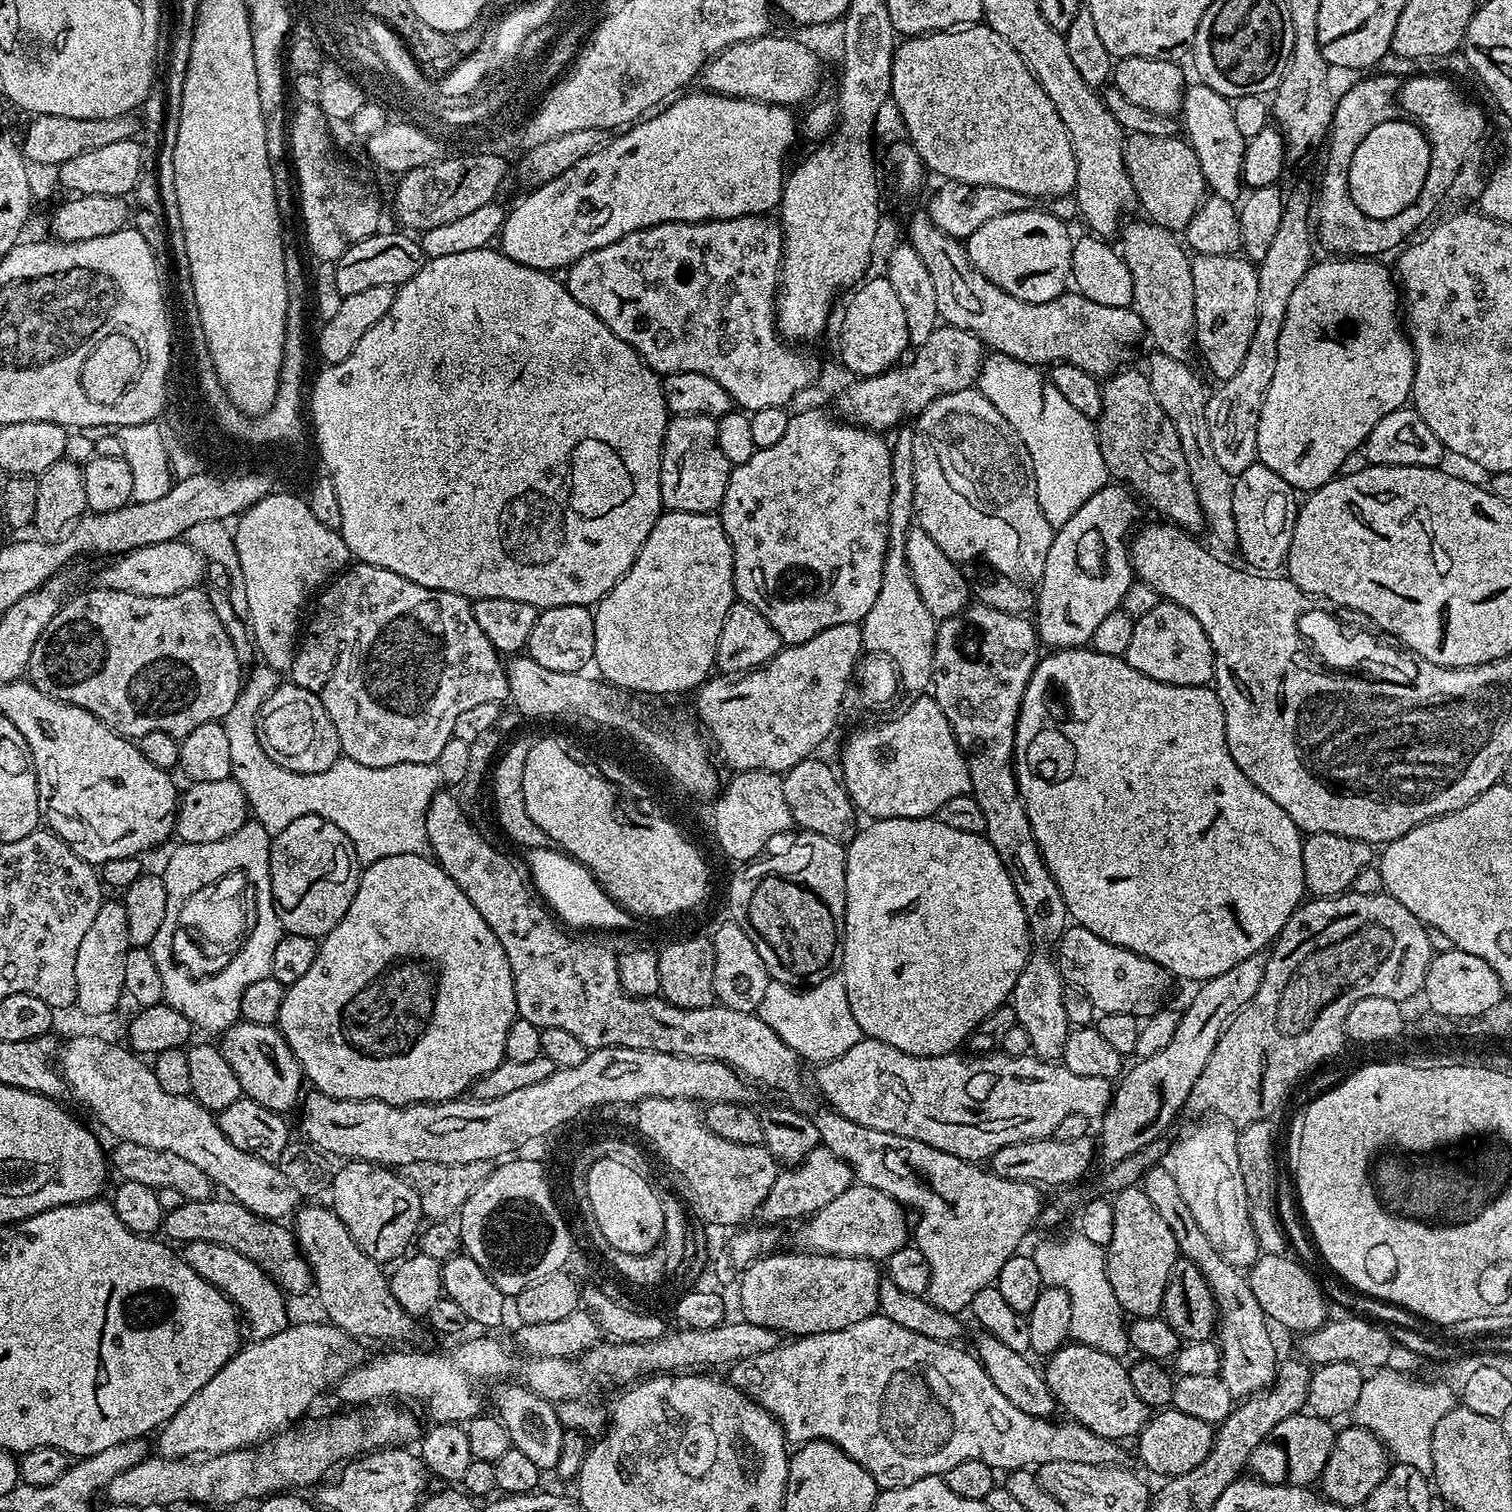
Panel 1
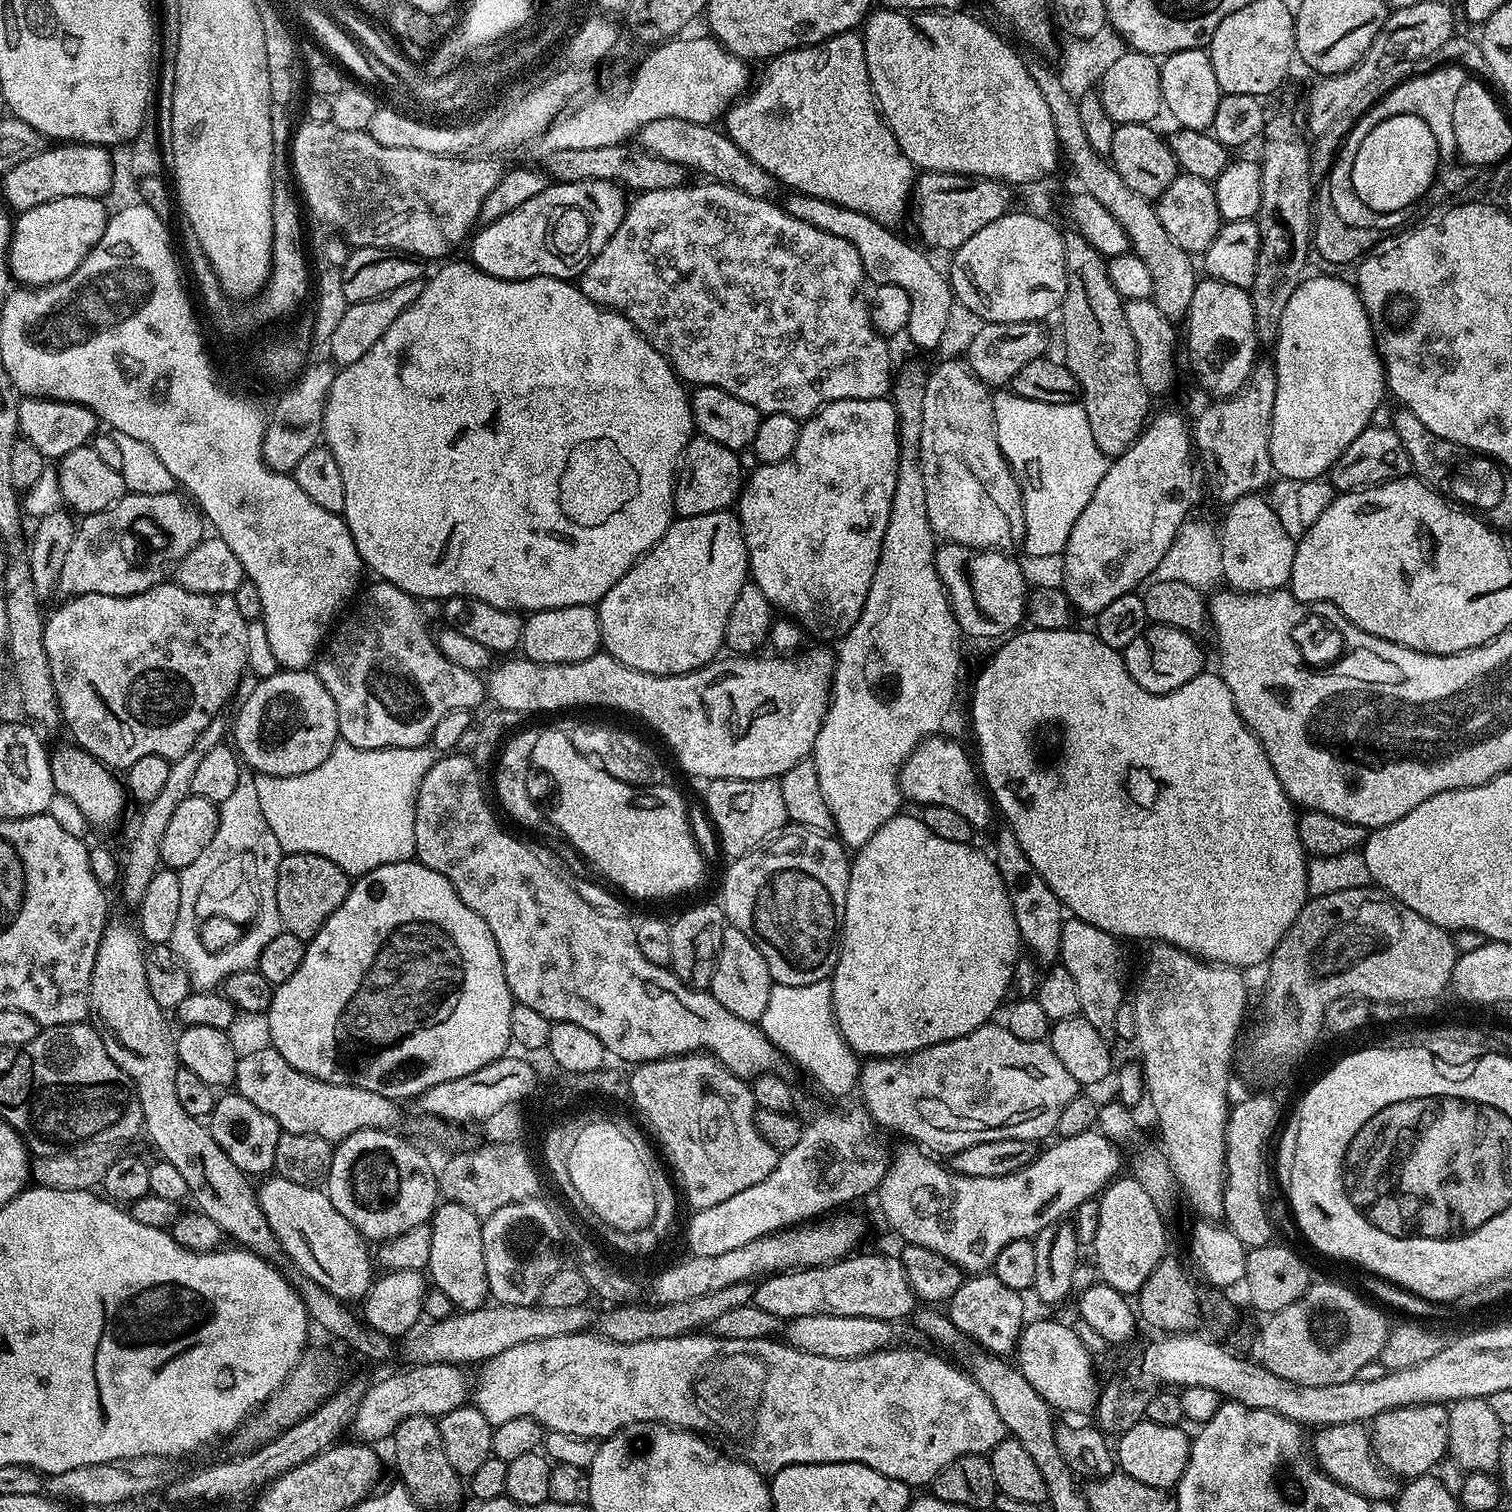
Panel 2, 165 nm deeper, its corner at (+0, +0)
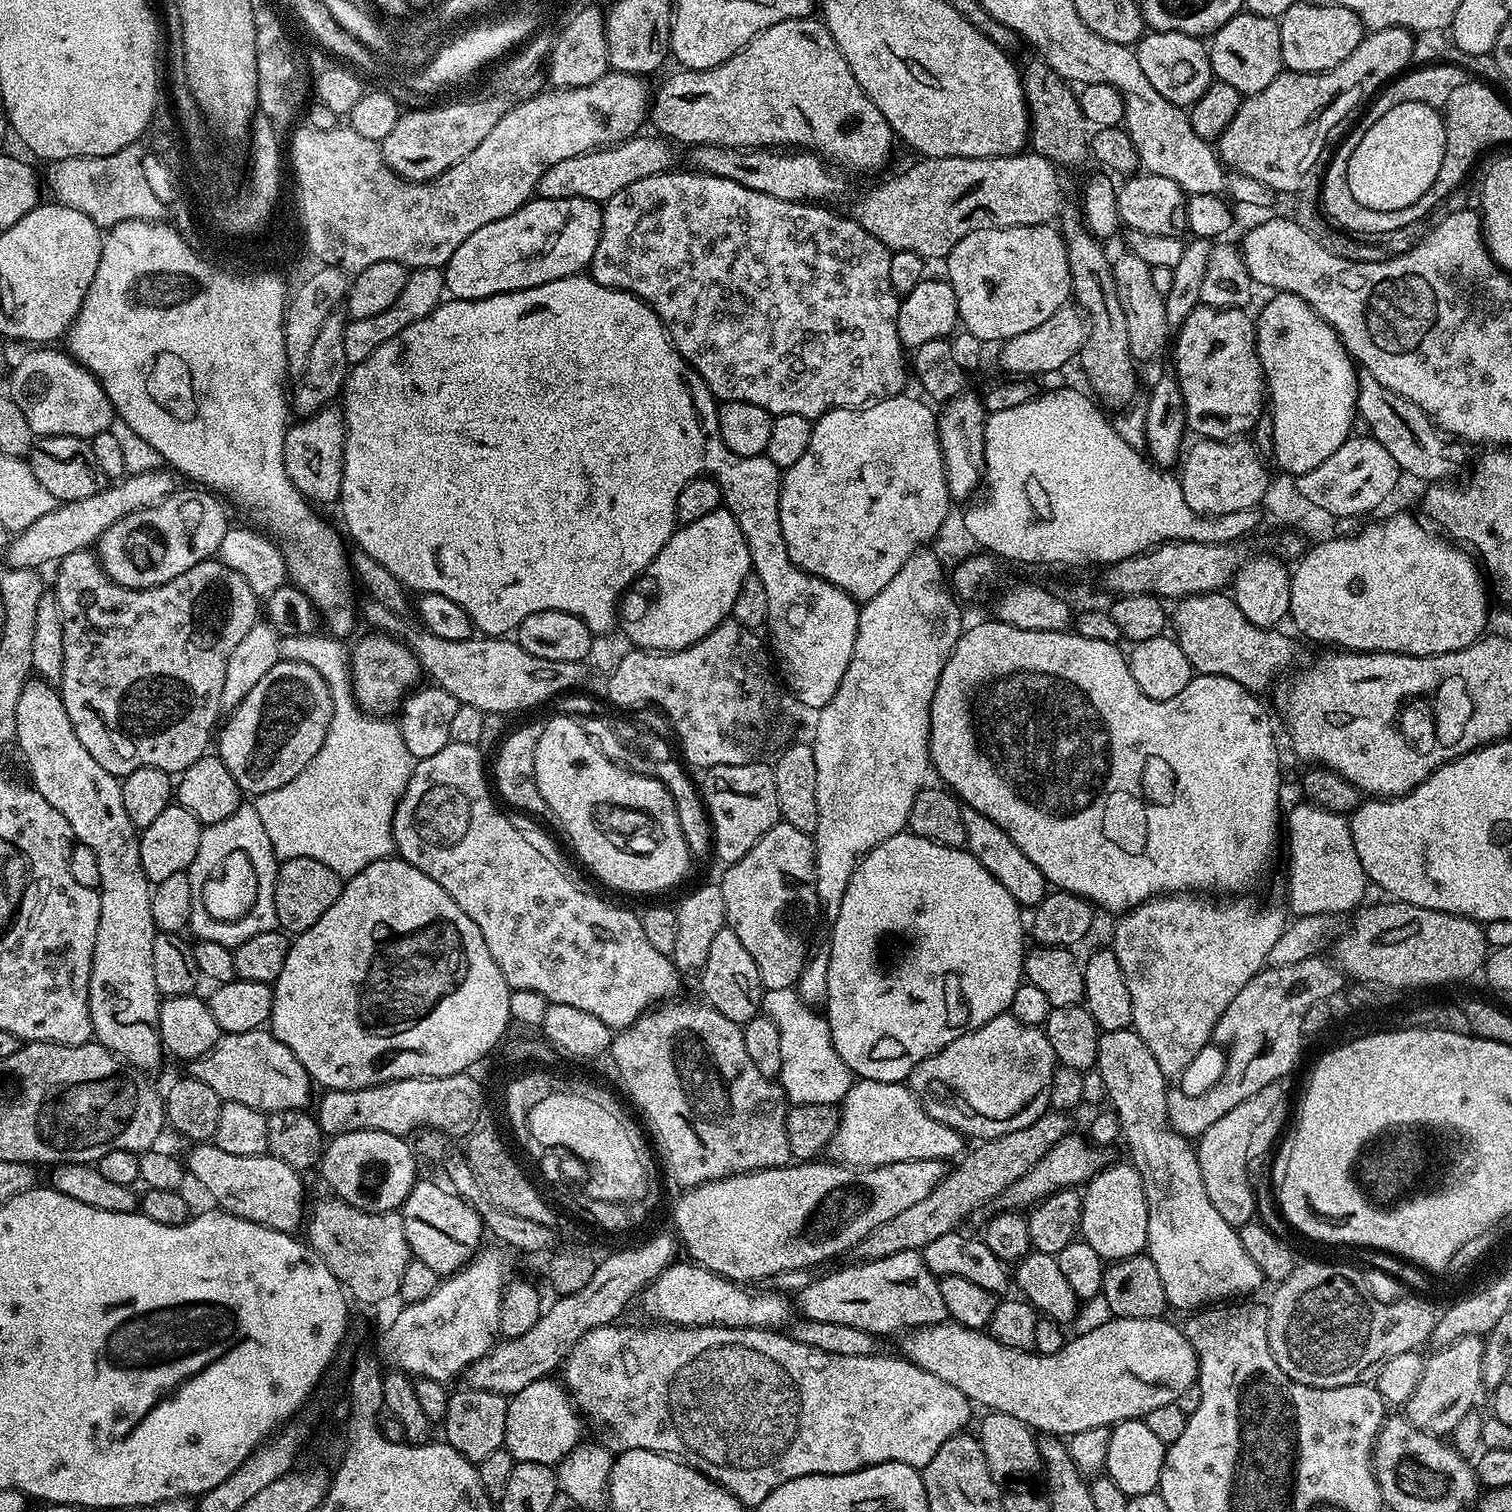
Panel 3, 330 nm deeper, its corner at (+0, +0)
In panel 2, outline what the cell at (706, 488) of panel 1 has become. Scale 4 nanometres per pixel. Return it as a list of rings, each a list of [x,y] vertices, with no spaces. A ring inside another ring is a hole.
[[[701,435],[693,438],[684,447],[683,457],[678,465],[678,475],[672,494],[675,515],[697,516],[731,509],[742,491],[740,459],[737,453],[731,452],[726,446],[718,446],[718,442],[710,438]]]

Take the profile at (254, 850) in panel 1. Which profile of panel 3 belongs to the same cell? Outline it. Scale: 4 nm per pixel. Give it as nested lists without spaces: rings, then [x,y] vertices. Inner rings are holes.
[[[241,803],[240,808],[234,810],[234,814],[230,814],[230,818],[222,818],[222,822],[209,824],[201,831],[198,854],[194,854],[194,862],[190,862],[187,871],[190,878],[190,922],[188,923],[190,932],[193,932],[193,937],[196,940],[218,942],[218,946],[226,946],[230,949],[237,948],[242,942],[246,942],[246,938],[254,938],[254,934],[270,932],[277,927],[274,896],[270,892],[264,894],[258,912],[250,916],[248,920],[240,921],[240,924],[216,924],[211,920],[211,917],[207,916],[207,913],[204,913],[200,891],[196,889],[196,884],[200,884],[202,877],[208,874],[210,867],[213,866],[213,861],[221,857],[221,853],[231,852],[232,848],[244,849],[253,856],[253,863],[259,863],[266,886],[276,883],[278,861],[270,846],[270,838],[266,838],[266,829],[262,826],[262,818],[258,818],[258,810],[251,803]]]

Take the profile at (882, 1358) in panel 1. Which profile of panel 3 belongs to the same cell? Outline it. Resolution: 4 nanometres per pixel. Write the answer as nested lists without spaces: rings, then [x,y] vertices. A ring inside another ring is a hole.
[[[619,1323],[603,1324],[594,1330],[590,1330],[578,1341],[569,1353],[568,1359],[562,1365],[562,1384],[567,1389],[568,1395],[572,1398],[572,1403],[578,1409],[583,1423],[592,1427],[592,1432],[599,1443],[606,1445],[613,1454],[619,1454],[626,1450],[654,1450],[655,1452],[663,1452],[666,1456],[675,1456],[677,1460],[684,1461],[691,1468],[697,1468],[703,1476],[709,1476],[710,1479],[716,1481],[729,1492],[734,1494],[734,1498],[738,1498],[746,1506],[755,1506],[762,1502],[762,1498],[766,1498],[766,1494],[770,1494],[770,1490],[774,1490],[778,1486],[782,1486],[782,1482],[790,1482],[790,1478],[802,1478],[810,1474],[846,1474],[847,1472],[857,1472],[860,1468],[868,1468],[871,1464],[881,1464],[882,1462],[902,1462],[906,1466],[914,1466],[915,1468],[924,1469],[930,1462],[930,1458],[934,1458],[934,1454],[938,1454],[938,1446],[942,1446],[942,1442],[946,1442],[951,1436],[959,1436],[965,1431],[964,1428],[968,1424],[968,1408],[970,1402],[962,1394],[962,1390],[958,1390],[954,1386],[950,1386],[950,1382],[942,1382],[942,1378],[934,1378],[934,1374],[930,1374],[926,1370],[922,1370],[917,1364],[911,1364],[910,1361],[901,1358],[899,1355],[884,1356],[885,1354],[877,1354],[874,1356],[863,1356],[862,1358],[846,1358],[843,1354],[826,1354],[826,1350],[818,1350],[814,1346],[802,1346],[802,1342],[794,1342],[791,1335],[785,1334],[780,1330],[769,1330],[766,1328],[722,1328],[719,1326],[709,1326],[706,1328],[678,1328],[675,1326],[648,1326],[652,1328],[619,1328]]]

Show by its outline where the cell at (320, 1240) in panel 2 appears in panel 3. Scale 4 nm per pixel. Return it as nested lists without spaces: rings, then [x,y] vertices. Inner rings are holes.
[[[200,1142],[189,1156],[186,1156],[186,1172],[192,1176],[217,1200],[223,1211],[234,1214],[238,1218],[246,1218],[250,1222],[258,1222],[267,1228],[279,1232],[295,1233],[296,1227],[303,1225],[306,1220],[306,1204],[304,1208],[304,1184],[300,1181],[301,1173],[296,1171],[282,1159],[269,1154],[226,1154],[215,1142]]]

